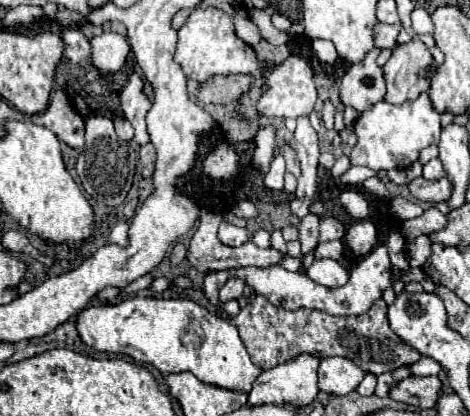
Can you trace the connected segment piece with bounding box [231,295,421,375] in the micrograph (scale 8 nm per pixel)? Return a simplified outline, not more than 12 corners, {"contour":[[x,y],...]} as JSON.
{"contour":[[257,295],[231,317],[251,361],[347,357],[381,375],[421,359],[387,321],[279,309]]}

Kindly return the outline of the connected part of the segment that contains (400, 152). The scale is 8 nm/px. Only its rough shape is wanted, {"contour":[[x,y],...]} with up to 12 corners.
{"contour":[[429,95],[375,103],[355,123],[351,165],[407,169],[439,141]]}

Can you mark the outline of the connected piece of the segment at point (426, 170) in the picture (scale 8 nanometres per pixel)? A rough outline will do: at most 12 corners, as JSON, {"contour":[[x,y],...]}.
{"contour":[[439,159],[423,165],[423,177],[437,181],[445,175]]}

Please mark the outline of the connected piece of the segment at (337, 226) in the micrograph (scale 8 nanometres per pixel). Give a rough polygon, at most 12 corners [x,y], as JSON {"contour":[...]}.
{"contour":[[335,217],[321,219],[319,241],[343,239],[345,227]]}

